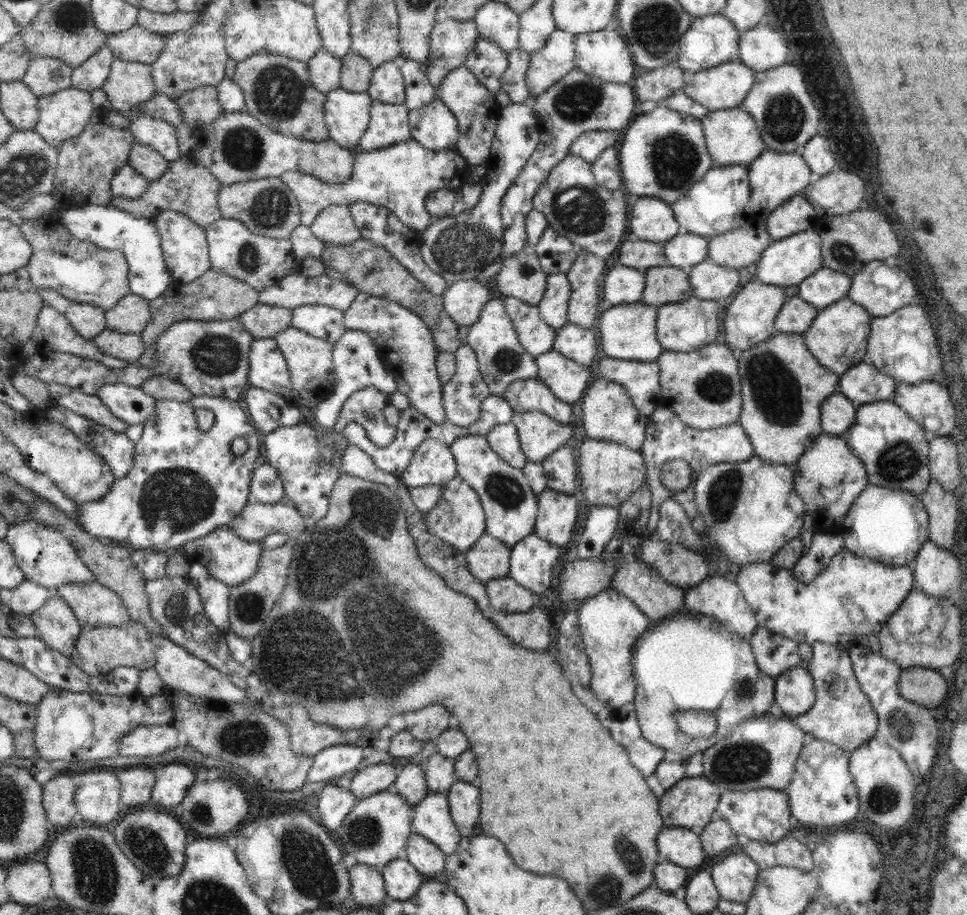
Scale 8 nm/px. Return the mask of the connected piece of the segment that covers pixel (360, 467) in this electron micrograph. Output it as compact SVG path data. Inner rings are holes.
M348 445L342 456L342 471L356 478L395 487L400 479L380 470L369 454L360 447Z

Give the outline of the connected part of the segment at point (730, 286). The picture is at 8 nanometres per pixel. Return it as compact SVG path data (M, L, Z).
M710 260L691 266L687 271L693 297L704 301L733 296L740 286L737 269Z

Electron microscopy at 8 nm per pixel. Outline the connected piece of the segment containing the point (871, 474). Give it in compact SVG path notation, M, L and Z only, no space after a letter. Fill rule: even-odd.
M882 400L870 402L870 404L862 404L857 406L856 420L854 424L839 436L846 445L852 449L852 452L860 458L864 464L867 478L872 484L884 486L889 489L902 489L921 497L923 492L930 484L931 472L929 471L929 441L927 440L926 430L915 420L912 420L904 410L893 401ZM862 426L870 428L874 434L870 434L870 438L866 436L866 442L858 442L858 430L862 430Z

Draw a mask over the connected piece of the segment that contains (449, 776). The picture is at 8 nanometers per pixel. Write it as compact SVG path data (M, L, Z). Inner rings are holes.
M432 751L426 764L425 778L431 793L448 794L454 782L459 780L455 772L454 760Z

